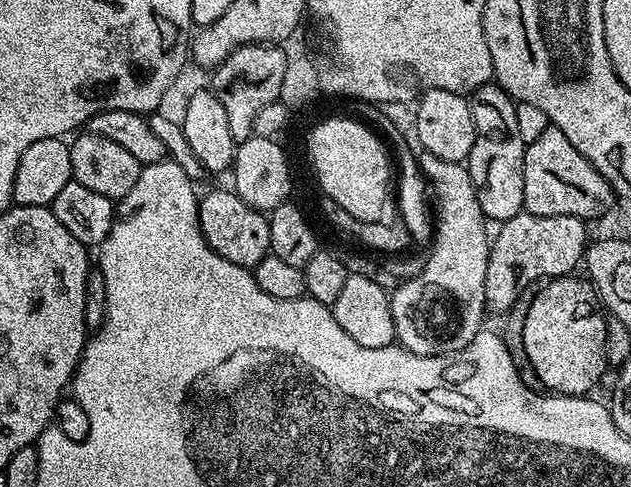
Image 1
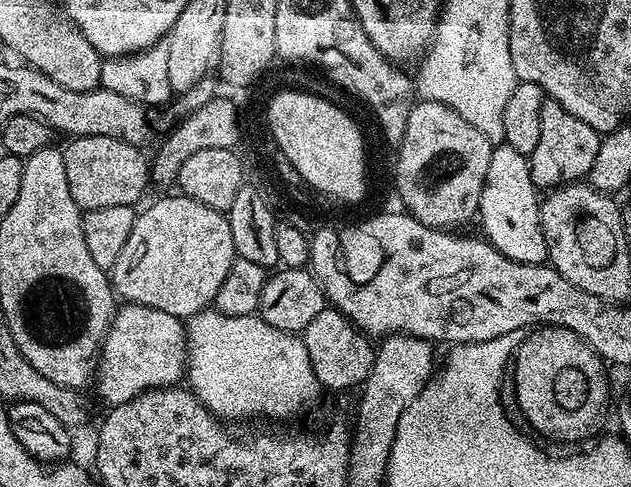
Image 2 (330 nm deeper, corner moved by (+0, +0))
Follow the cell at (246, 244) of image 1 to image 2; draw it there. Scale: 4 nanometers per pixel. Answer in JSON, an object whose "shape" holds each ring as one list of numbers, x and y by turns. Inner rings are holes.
{"shape":[[175,195,154,201,137,215,134,230,130,230,118,262,110,269,110,279,115,295,123,301,187,318,205,311,215,301,218,286,230,274,237,255,230,222,221,209]]}

